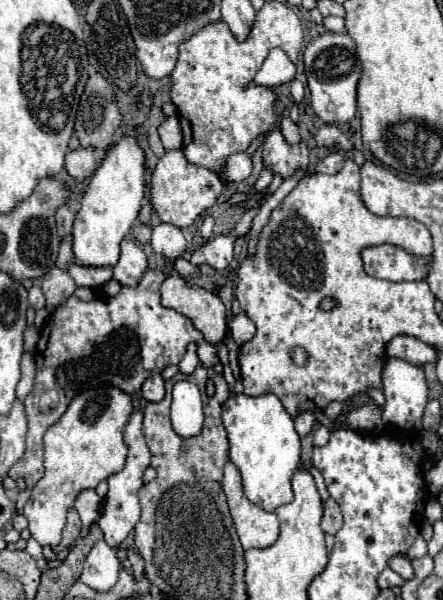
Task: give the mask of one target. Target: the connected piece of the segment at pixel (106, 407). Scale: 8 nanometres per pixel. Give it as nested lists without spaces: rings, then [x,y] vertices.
[[[103,384],[97,388],[89,388],[81,394],[77,394],[67,412],[59,418],[59,422],[55,422],[47,432],[45,432],[45,476],[33,486],[31,490],[31,498],[25,506],[25,518],[29,520],[29,532],[31,536],[41,544],[41,546],[55,546],[61,540],[61,530],[65,526],[65,514],[67,510],[73,506],[73,500],[77,498],[77,494],[85,488],[95,488],[101,480],[109,478],[111,474],[119,472],[125,464],[125,456],[127,456],[127,444],[123,440],[123,432],[125,432],[125,424],[129,420],[133,412],[133,402],[131,396],[125,394],[123,390],[111,386],[111,384]]]

